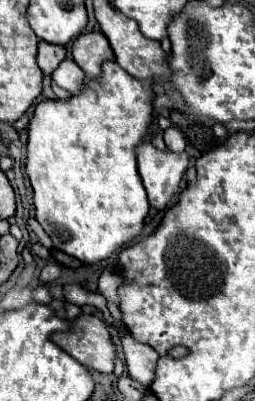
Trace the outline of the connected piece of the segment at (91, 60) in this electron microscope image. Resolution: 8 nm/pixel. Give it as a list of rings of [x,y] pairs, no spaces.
[[[81,33],[73,43],[73,59],[85,71],[87,79],[97,77],[101,73],[101,63],[113,59],[113,51],[103,33]]]

